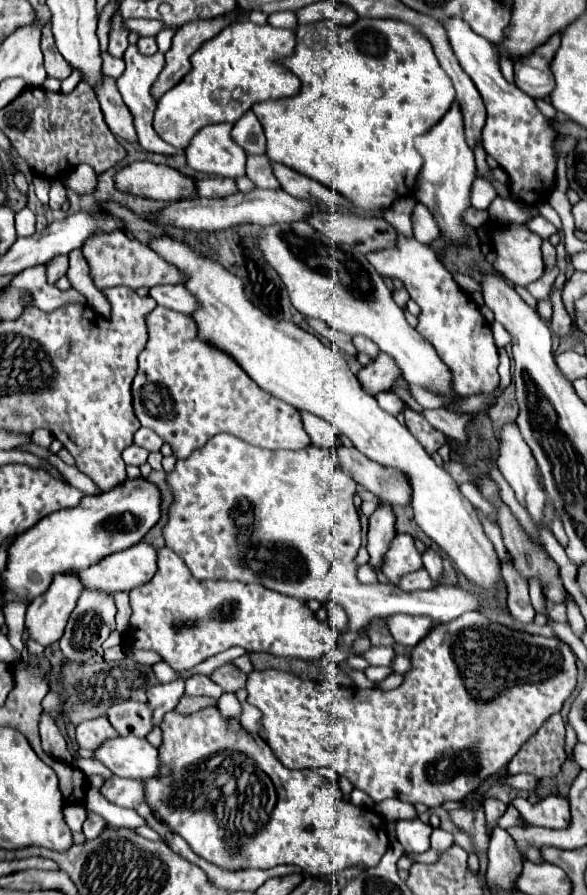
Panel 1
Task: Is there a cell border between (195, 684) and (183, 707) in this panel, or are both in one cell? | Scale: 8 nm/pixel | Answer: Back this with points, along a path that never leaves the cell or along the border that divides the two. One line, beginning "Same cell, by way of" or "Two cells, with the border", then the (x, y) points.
Two cells, with the border (185, 693), (192, 695), (193, 697), (202, 697), (204, 695), (209, 696), (211, 699), (219, 699)

